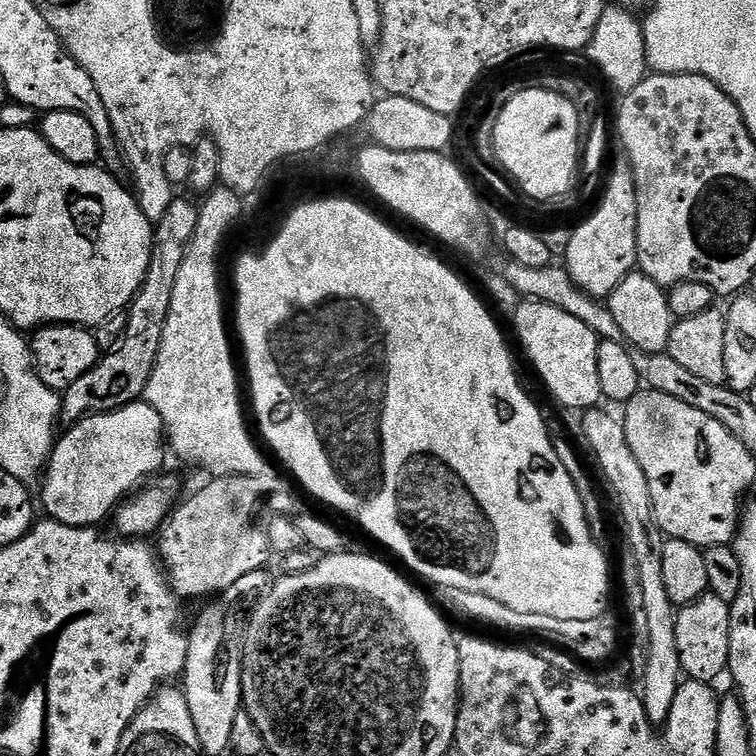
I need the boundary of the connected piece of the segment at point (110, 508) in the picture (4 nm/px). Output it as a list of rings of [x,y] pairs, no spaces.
[[[137,402],[113,412],[87,416],[85,420],[71,425],[67,431],[65,436],[63,433],[55,441],[52,454],[48,457],[47,469],[42,476],[44,489],[40,492],[40,500],[48,511],[45,513],[66,526],[90,528],[103,525],[107,516],[109,519],[145,481],[155,477],[163,469],[160,467],[164,464],[164,448],[166,452],[164,420],[158,418],[158,410],[154,410],[154,406],[149,404]]]

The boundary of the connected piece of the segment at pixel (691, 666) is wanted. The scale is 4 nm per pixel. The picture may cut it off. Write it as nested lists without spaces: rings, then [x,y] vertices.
[[[705,592],[692,604],[677,611],[674,634],[678,638],[678,658],[681,673],[689,680],[711,685],[725,675],[730,658],[730,605],[713,592]]]

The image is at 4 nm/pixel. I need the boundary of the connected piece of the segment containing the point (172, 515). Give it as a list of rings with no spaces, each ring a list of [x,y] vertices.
[[[269,470],[266,474],[257,476],[217,476],[209,481],[189,500],[181,499],[169,512],[158,532],[158,555],[162,567],[173,592],[184,602],[200,600],[203,596],[215,598],[234,586],[242,574],[261,571],[270,557],[268,524],[275,516],[288,516],[292,512],[293,485],[288,485],[282,477],[275,476],[275,471]]]

